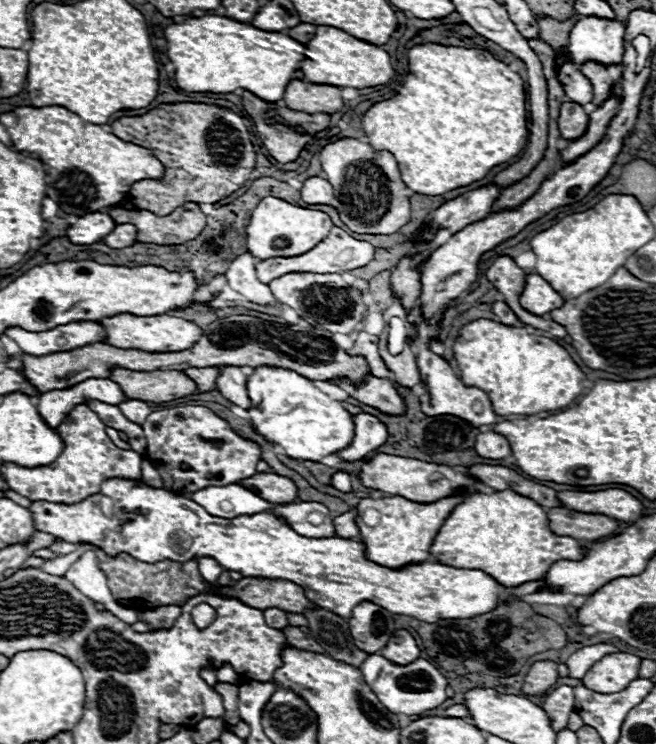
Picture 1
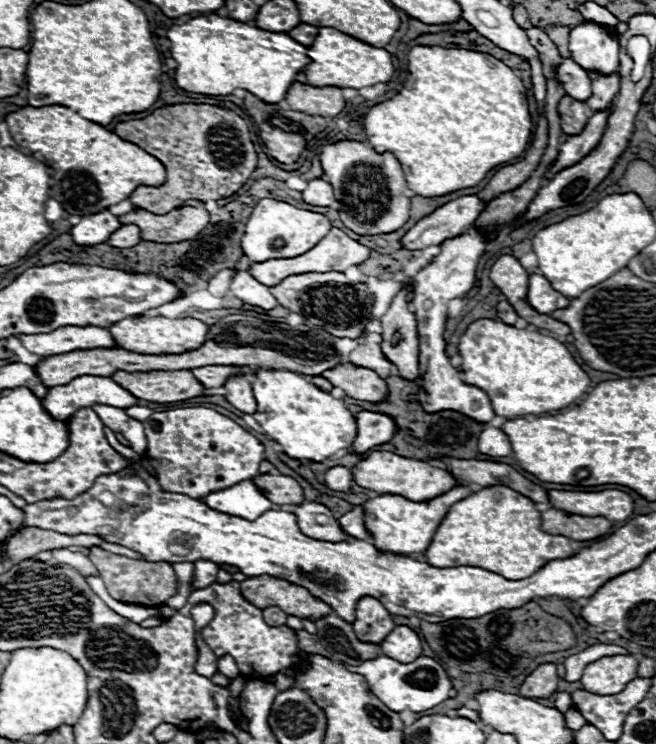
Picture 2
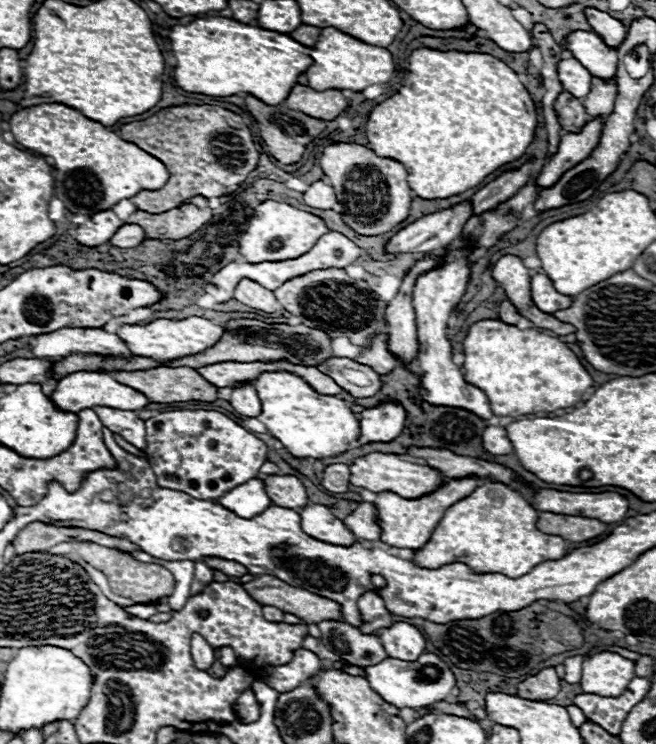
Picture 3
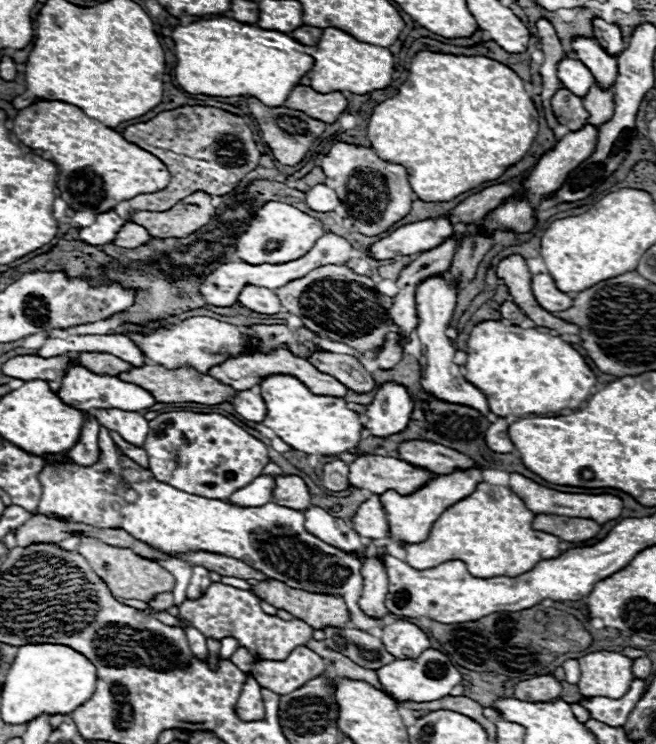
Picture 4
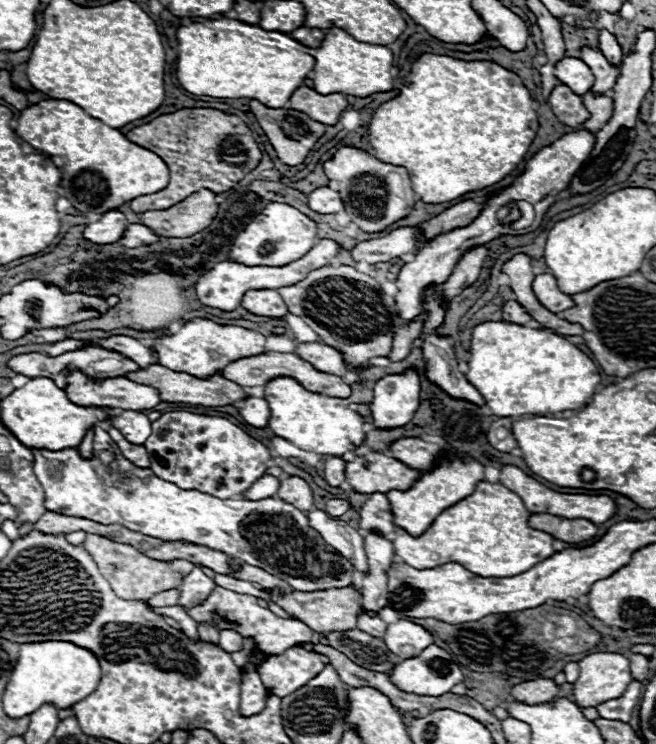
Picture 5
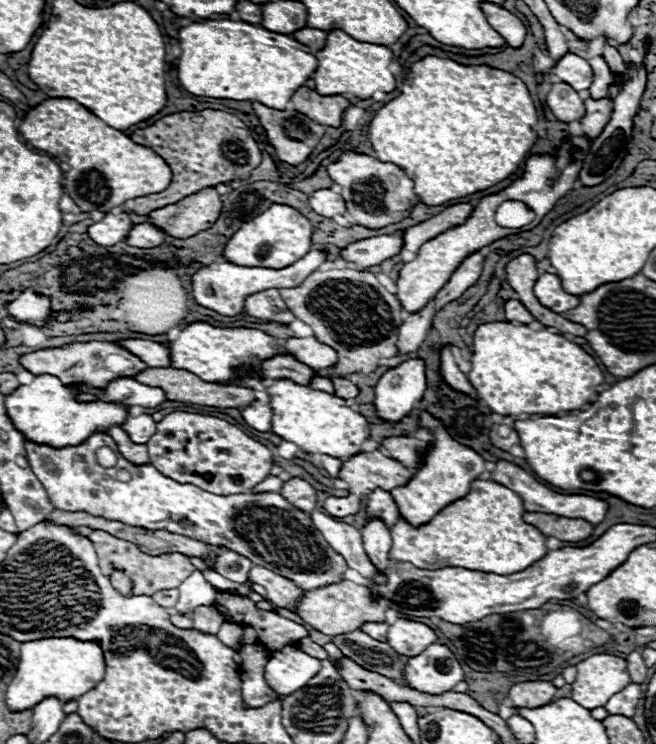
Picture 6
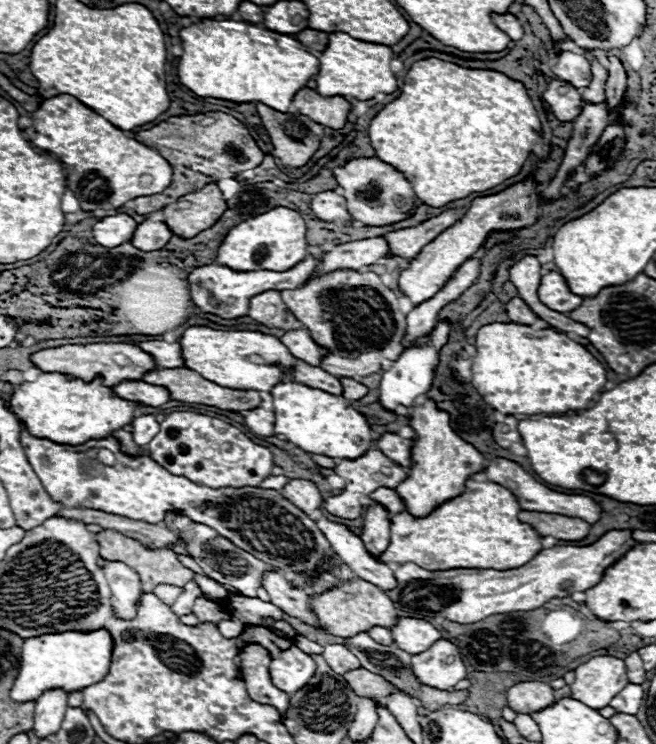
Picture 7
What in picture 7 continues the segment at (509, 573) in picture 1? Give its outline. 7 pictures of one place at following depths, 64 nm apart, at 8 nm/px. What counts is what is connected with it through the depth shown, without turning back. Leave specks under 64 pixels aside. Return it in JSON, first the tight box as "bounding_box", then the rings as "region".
{"bounding_box":[382,480,542,570],"region":[[[468,480],[464,494],[444,502],[428,518],[414,518],[408,512],[394,516],[390,546],[382,554],[382,562],[414,562],[426,570],[520,568],[542,552],[542,536],[530,524],[518,520],[520,510],[518,500],[504,486]]]}

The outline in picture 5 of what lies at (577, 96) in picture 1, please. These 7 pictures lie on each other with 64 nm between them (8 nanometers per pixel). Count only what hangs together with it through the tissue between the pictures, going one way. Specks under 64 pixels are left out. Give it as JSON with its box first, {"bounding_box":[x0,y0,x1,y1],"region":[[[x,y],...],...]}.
{"bounding_box":[554,56,594,96],"region":[[[568,56],[562,58],[556,64],[554,74],[562,84],[570,86],[570,90],[578,92],[578,96],[586,94],[594,84],[594,76],[592,76],[590,68],[580,58],[568,58]]]}

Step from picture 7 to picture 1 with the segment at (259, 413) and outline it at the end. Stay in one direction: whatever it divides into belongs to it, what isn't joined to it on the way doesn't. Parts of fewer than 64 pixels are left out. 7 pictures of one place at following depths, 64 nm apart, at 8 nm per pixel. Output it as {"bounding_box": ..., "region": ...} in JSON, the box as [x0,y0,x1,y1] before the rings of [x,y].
{"bounding_box":[216,366,250,408],"region":[[[218,366],[220,376],[216,380],[216,388],[222,396],[242,408],[250,408],[250,398],[246,394],[246,376],[238,366]]]}

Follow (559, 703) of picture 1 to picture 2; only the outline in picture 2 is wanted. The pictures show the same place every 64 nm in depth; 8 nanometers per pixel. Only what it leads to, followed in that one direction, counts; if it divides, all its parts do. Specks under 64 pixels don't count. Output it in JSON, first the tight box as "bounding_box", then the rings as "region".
{"bounding_box":[554,692,572,714],"region":[[[556,692],[554,694],[554,708],[562,714],[566,714],[572,708],[572,696],[568,692]]]}

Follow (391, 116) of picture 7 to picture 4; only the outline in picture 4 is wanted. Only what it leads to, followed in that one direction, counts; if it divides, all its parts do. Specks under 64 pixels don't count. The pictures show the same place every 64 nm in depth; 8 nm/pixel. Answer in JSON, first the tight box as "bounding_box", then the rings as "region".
{"bounding_box":[368,52,538,202],"region":[[[418,52],[410,60],[410,74],[408,74],[408,80],[400,86],[400,92],[390,100],[380,102],[374,108],[370,122],[368,122],[368,140],[370,140],[372,150],[386,162],[402,164],[408,170],[408,180],[410,180],[412,190],[424,202],[446,202],[446,200],[456,198],[462,192],[468,192],[468,190],[480,186],[486,180],[498,178],[508,166],[512,166],[524,158],[524,154],[528,152],[528,148],[532,146],[532,142],[536,138],[536,132],[538,132],[538,110],[536,110],[532,98],[528,96],[528,92],[524,90],[522,78],[514,70],[510,70],[508,66],[504,66],[492,58],[486,58],[486,56],[454,56],[454,54],[440,54],[440,52]]]}

